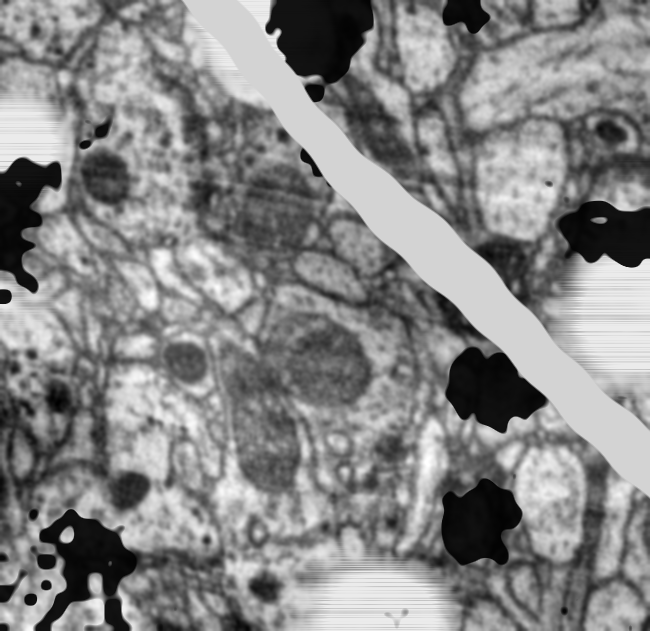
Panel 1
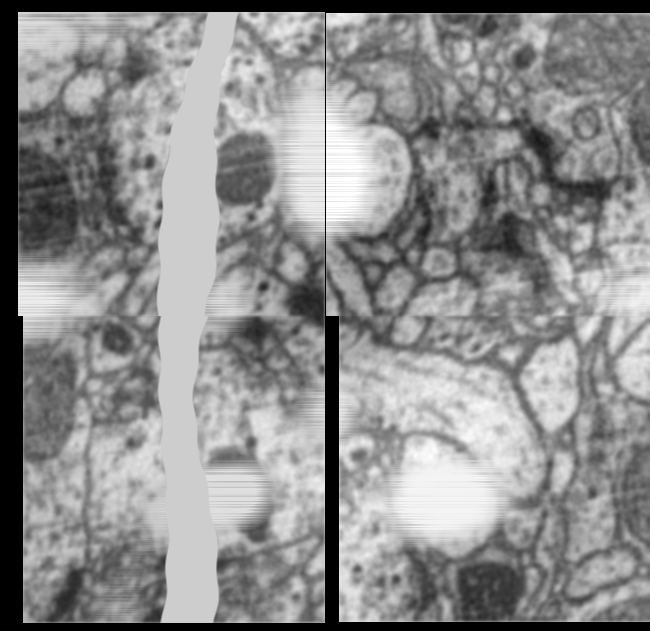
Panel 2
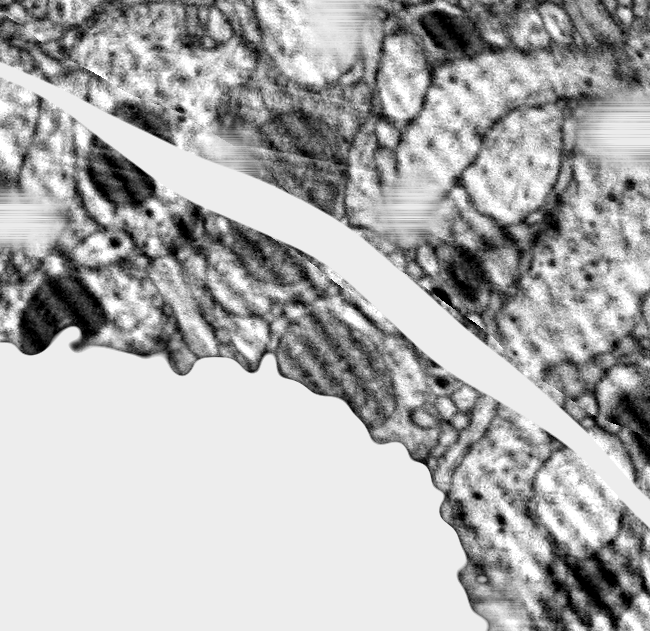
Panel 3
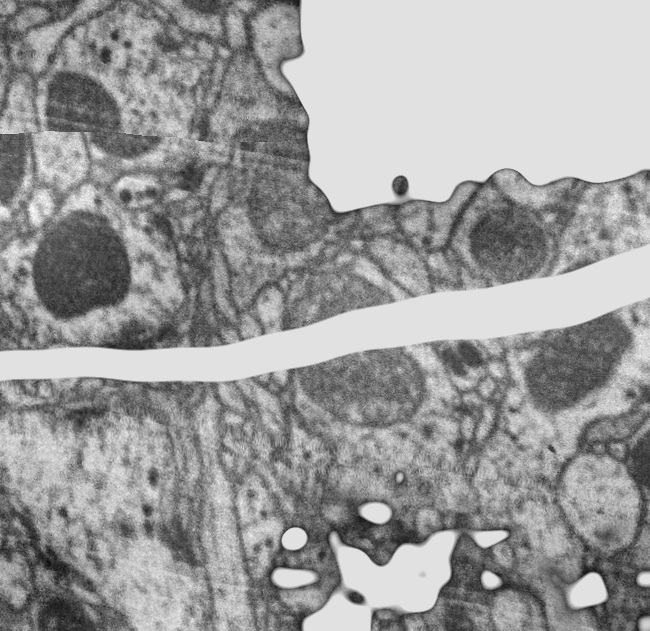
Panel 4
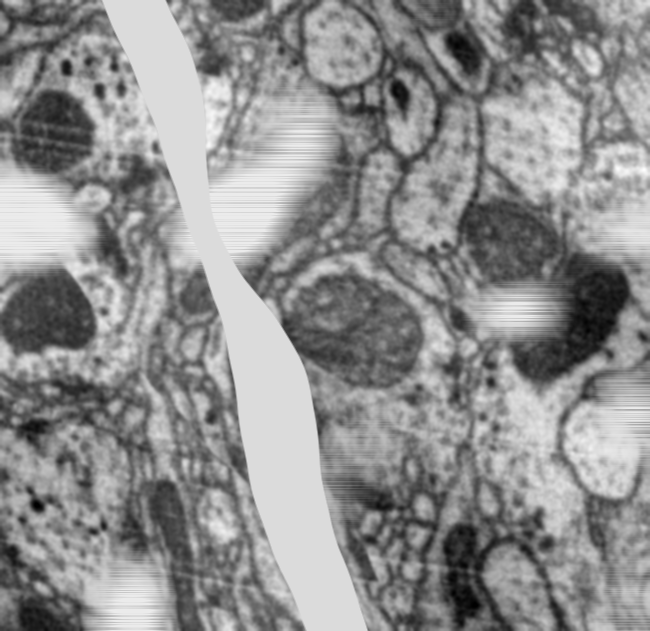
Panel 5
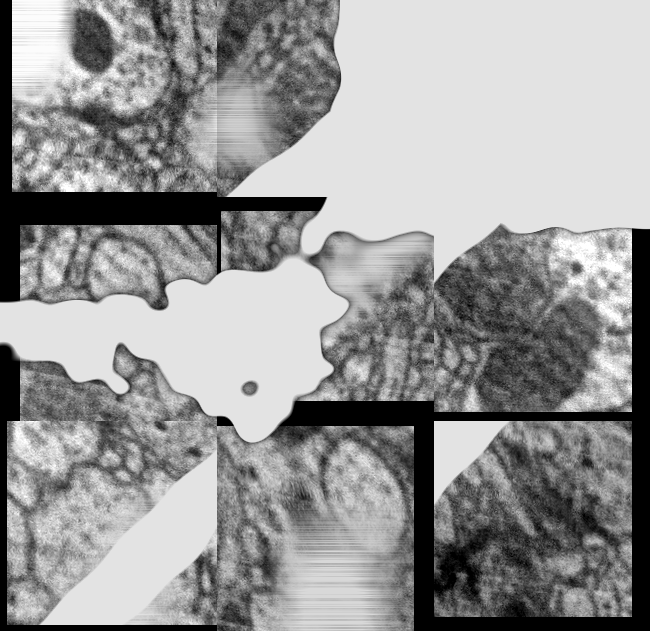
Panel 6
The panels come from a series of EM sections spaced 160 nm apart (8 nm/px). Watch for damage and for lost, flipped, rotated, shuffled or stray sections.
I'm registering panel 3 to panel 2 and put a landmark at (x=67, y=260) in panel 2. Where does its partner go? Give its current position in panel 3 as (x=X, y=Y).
(x=251, y=273)

